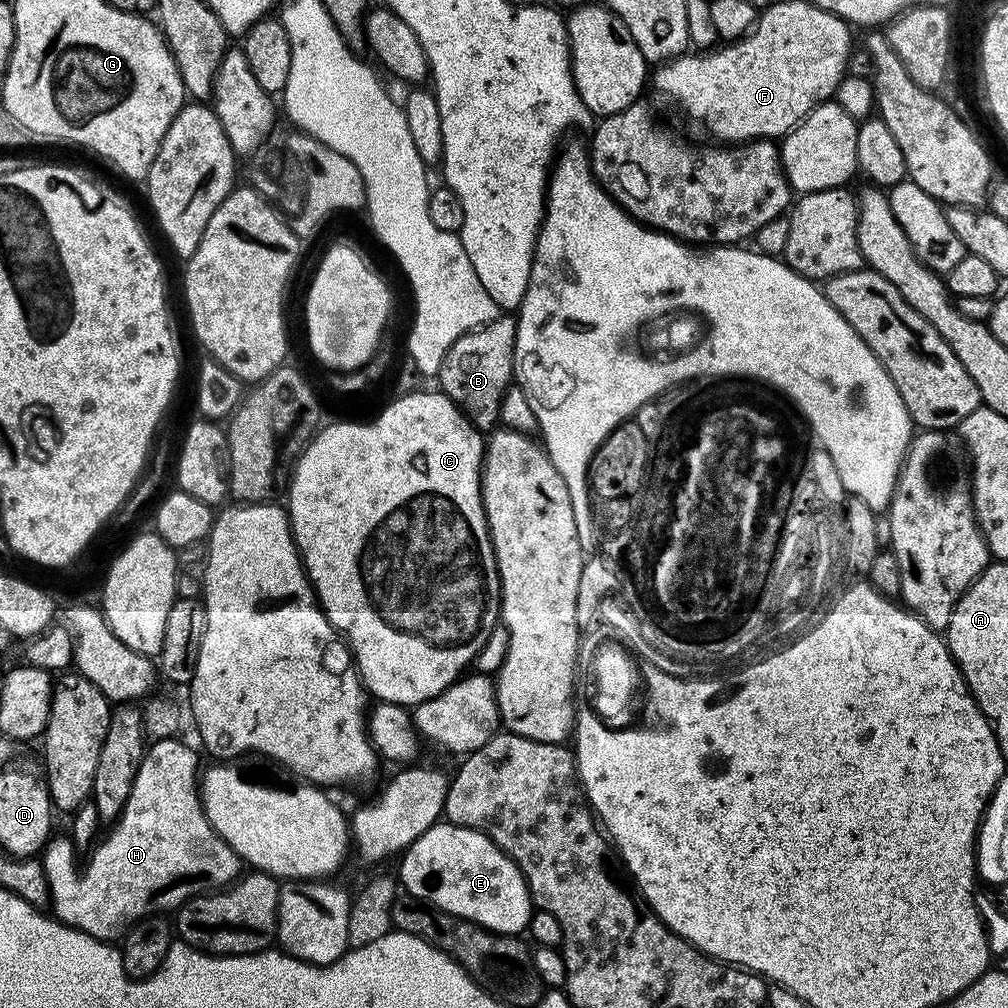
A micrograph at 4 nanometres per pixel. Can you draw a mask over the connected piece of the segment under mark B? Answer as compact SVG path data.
M516 318L499 319L473 329L447 351L436 380L445 396L459 404L461 411L481 432L495 429L500 417L501 398L511 385L515 373Z

